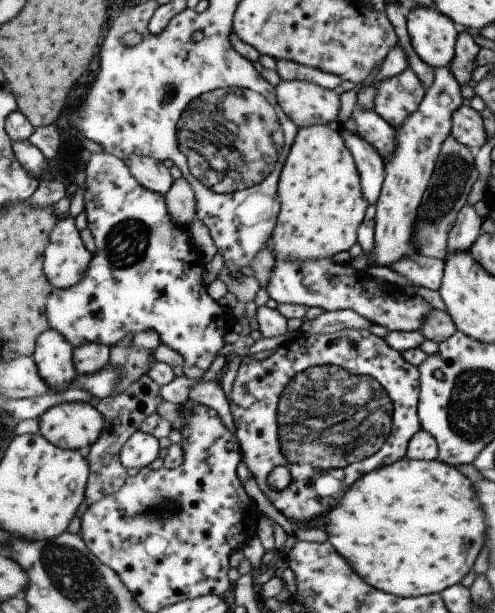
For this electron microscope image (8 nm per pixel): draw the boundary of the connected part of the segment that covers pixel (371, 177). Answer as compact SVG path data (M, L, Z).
M340 127L346 144L350 146L358 161L359 169L362 172L362 186L371 204L378 200L384 179L384 159L379 155L373 144L370 144L358 132L346 130Z

